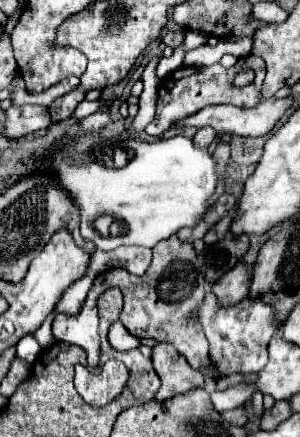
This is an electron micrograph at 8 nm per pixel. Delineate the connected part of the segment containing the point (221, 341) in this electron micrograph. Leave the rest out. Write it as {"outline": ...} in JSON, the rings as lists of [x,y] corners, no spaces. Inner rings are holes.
{"outline":[[[208,292],[208,296],[204,298],[204,304],[196,310],[196,320],[202,324],[202,330],[210,342],[210,360],[220,372],[224,372],[224,374],[246,374],[246,372],[260,372],[266,366],[268,342],[276,332],[274,312],[268,308],[268,304],[262,304],[260,300],[246,298],[232,308],[218,308],[214,296]]]}

